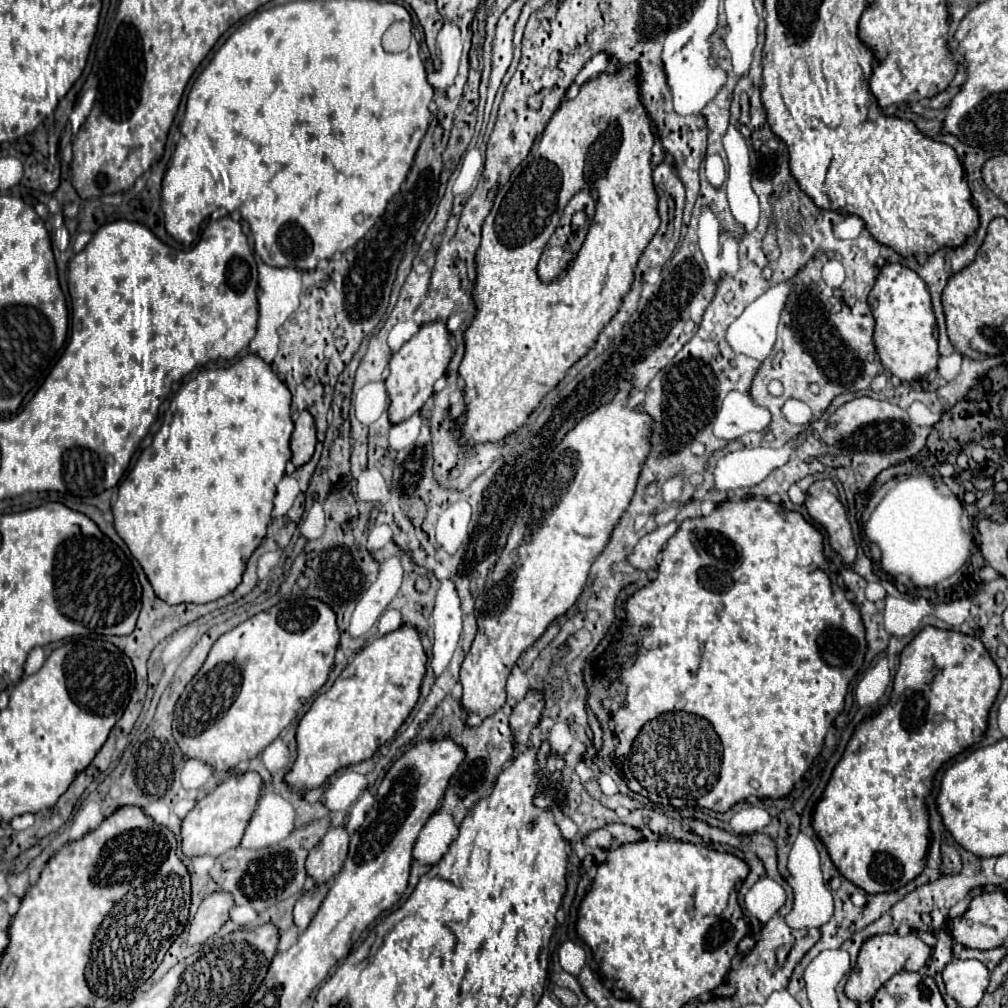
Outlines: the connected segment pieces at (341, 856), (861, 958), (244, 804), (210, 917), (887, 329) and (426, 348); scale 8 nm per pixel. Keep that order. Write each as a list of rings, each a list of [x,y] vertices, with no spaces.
[[[329,828],[323,840],[309,852],[305,870],[315,880],[315,886],[331,882],[341,872],[341,866],[347,858],[349,832],[347,828]]]
[[[877,934],[877,936],[863,942],[859,956],[857,956],[857,964],[851,970],[849,980],[845,984],[845,994],[847,994],[847,998],[851,998],[855,1002],[871,1002],[875,992],[893,974],[897,974],[901,970],[919,970],[919,968],[927,966],[929,956],[931,956],[931,948],[923,940],[919,940],[915,934],[907,934],[907,936]]]
[[[245,772],[221,782],[213,792],[201,798],[195,808],[181,822],[181,852],[193,856],[221,856],[229,848],[237,848],[243,832],[249,824],[251,812],[261,796],[261,776],[257,772]]]
[[[215,892],[207,896],[189,924],[187,944],[189,946],[205,944],[211,936],[215,936],[221,930],[221,926],[229,920],[231,908],[233,908],[233,896],[229,892]]]
[[[899,262],[885,264],[875,278],[875,286],[869,292],[867,302],[875,316],[873,342],[883,368],[887,368],[903,382],[917,380],[937,368],[939,352],[937,338],[933,334],[935,314],[931,308],[929,290],[917,272],[907,266],[901,266]]]
[[[431,322],[419,328],[419,332],[401,346],[399,352],[391,356],[389,370],[391,374],[385,380],[385,388],[389,394],[389,422],[397,424],[405,418],[411,418],[415,412],[423,408],[427,398],[433,394],[433,384],[445,374],[447,364],[453,356],[453,348],[449,344],[449,332],[445,322]]]

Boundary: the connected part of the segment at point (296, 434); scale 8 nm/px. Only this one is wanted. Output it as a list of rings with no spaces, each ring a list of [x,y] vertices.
[[[305,410],[299,414],[297,422],[295,422],[295,430],[291,434],[291,452],[293,458],[291,462],[299,468],[303,464],[307,464],[315,452],[315,422],[313,416]]]

